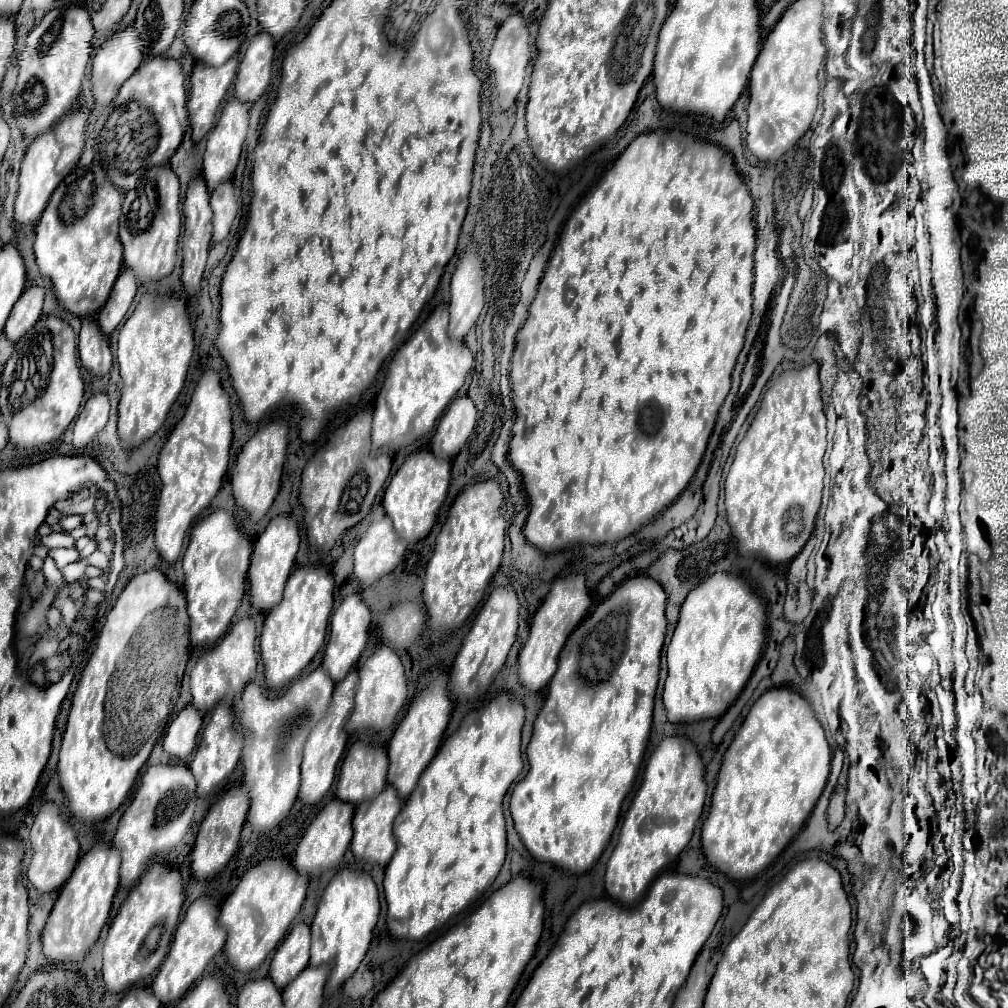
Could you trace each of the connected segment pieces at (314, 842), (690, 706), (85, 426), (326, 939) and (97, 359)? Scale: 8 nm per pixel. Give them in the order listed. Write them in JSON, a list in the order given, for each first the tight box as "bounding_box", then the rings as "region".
[{"bounding_box":[293,799,355,877],"region":[[[333,799],[331,803],[327,803],[317,817],[313,819],[313,823],[307,827],[303,839],[299,841],[297,849],[295,849],[295,857],[293,857],[293,865],[299,873],[307,875],[307,877],[319,877],[321,873],[337,867],[349,847],[349,841],[353,837],[353,829],[351,829],[351,819],[353,819],[353,811],[355,807],[351,803]]]},{"bounding_box":[663,571,765,723],"region":[[[719,571],[691,589],[667,647],[669,675],[663,703],[671,723],[719,719],[733,705],[761,657],[765,619],[761,597],[733,573]]]},{"bounding_box":[73,393,109,447],"region":[[[95,393],[87,399],[83,413],[77,417],[73,427],[73,445],[85,447],[105,427],[109,419],[109,399],[105,393]]]},{"bounding_box":[311,869,379,997],"region":[[[341,869],[331,883],[327,885],[317,915],[311,923],[311,967],[319,965],[331,965],[331,975],[327,979],[325,997],[329,997],[335,989],[339,989],[359,967],[363,961],[371,937],[373,927],[379,917],[379,897],[377,897],[377,885],[371,879],[371,875],[355,869]]]},{"bounding_box":[79,319,113,377],"region":[[[83,319],[83,327],[79,333],[79,357],[87,371],[97,377],[103,377],[113,367],[113,355],[109,349],[107,337],[99,331],[93,319]]]}]

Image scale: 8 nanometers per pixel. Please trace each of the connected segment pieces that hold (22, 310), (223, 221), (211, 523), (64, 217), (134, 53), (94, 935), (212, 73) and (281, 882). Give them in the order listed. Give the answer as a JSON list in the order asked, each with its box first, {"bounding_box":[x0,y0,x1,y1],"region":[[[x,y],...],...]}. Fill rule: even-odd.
[{"bounding_box":[3,285,45,343],"region":[[[31,285],[23,291],[19,301],[13,305],[13,311],[3,331],[11,343],[17,343],[39,321],[41,307],[43,307],[43,295],[45,291],[41,287]]]},{"bounding_box":[211,181,237,243],"region":[[[225,181],[211,193],[213,209],[213,243],[221,243],[231,229],[231,223],[237,215],[237,201],[233,195],[233,183]]]},{"bounding_box":[183,511,251,645],"region":[[[213,511],[191,531],[189,547],[183,555],[185,599],[189,613],[189,629],[193,645],[215,645],[229,629],[229,623],[245,593],[251,543],[237,529],[235,519],[227,511]]]},{"bounding_box":[35,167,123,317],"region":[[[75,167],[55,189],[55,193],[51,195],[37,227],[37,239],[35,239],[35,259],[37,259],[37,267],[41,277],[51,279],[53,283],[53,291],[55,297],[59,299],[59,303],[71,311],[77,317],[89,317],[89,315],[97,315],[111,289],[113,283],[123,267],[123,245],[117,237],[117,229],[119,229],[119,217],[121,217],[121,203],[123,203],[123,193],[111,185],[111,181],[105,177],[101,167]]]},{"bounding_box":[91,29,143,107],"region":[[[125,29],[125,31],[119,31],[115,33],[111,39],[107,39],[95,59],[93,59],[93,67],[91,67],[91,91],[93,91],[93,97],[95,97],[95,103],[101,105],[101,107],[107,107],[111,105],[111,101],[117,97],[121,85],[137,71],[137,67],[141,65],[143,61],[143,51],[141,51],[141,39],[139,35],[135,33],[135,29]]]},{"bounding_box":[41,843,119,963],"region":[[[97,843],[93,849],[89,849],[75,867],[75,873],[69,877],[69,881],[63,885],[57,903],[53,905],[53,911],[47,919],[47,925],[43,929],[41,941],[43,941],[43,953],[55,961],[55,963],[73,963],[83,961],[89,949],[99,939],[101,929],[105,927],[113,895],[119,885],[119,851],[115,847],[109,847],[105,843]]]},{"bounding_box":[187,57,237,143],"region":[[[237,57],[213,67],[197,63],[191,73],[191,95],[187,101],[189,121],[193,127],[193,141],[199,143],[215,123],[215,113],[237,73]]]},{"bounding_box":[219,859,309,973],"region":[[[265,859],[251,867],[235,887],[235,891],[225,899],[219,913],[219,927],[227,931],[227,941],[223,953],[231,967],[249,973],[259,969],[267,955],[277,947],[291,921],[299,913],[309,879],[295,873],[293,865],[285,859]]]}]

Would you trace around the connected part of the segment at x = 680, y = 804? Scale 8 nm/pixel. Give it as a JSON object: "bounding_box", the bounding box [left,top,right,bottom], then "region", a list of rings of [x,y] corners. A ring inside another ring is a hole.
{"bounding_box":[605,737,705,901],"region":[[[665,737],[647,761],[643,783],[629,805],[617,847],[607,863],[605,889],[615,901],[641,901],[647,887],[661,873],[661,869],[677,859],[677,855],[691,841],[695,823],[703,813],[705,795],[705,767],[695,745],[687,737]]]}

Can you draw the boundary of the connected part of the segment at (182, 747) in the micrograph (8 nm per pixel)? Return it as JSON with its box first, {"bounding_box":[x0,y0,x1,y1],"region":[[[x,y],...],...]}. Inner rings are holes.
{"bounding_box":[163,705,203,759],"region":[[[187,705],[167,727],[163,749],[177,759],[189,757],[197,745],[197,733],[201,729],[201,723],[203,723],[201,713],[193,705]]]}

